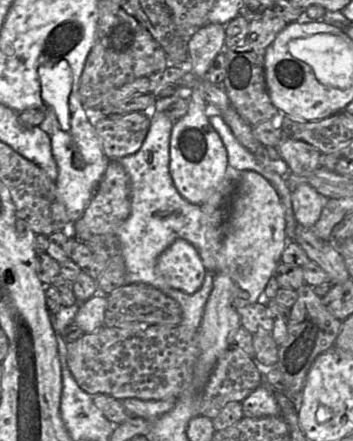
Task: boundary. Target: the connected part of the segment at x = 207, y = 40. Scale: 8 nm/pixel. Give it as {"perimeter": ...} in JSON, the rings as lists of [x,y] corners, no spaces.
{"perimeter":[[[206,24],[198,28],[187,43],[189,63],[198,79],[206,74],[214,58],[225,50],[225,27]]]}

